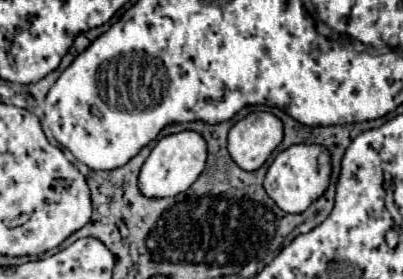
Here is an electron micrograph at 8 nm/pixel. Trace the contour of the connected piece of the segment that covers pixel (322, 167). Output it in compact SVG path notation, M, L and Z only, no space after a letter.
M294 144L282 150L270 164L264 178L264 190L284 212L298 214L304 212L312 202L316 202L326 192L330 184L330 174L332 162L330 152L326 152L326 148L322 148L320 144Z

